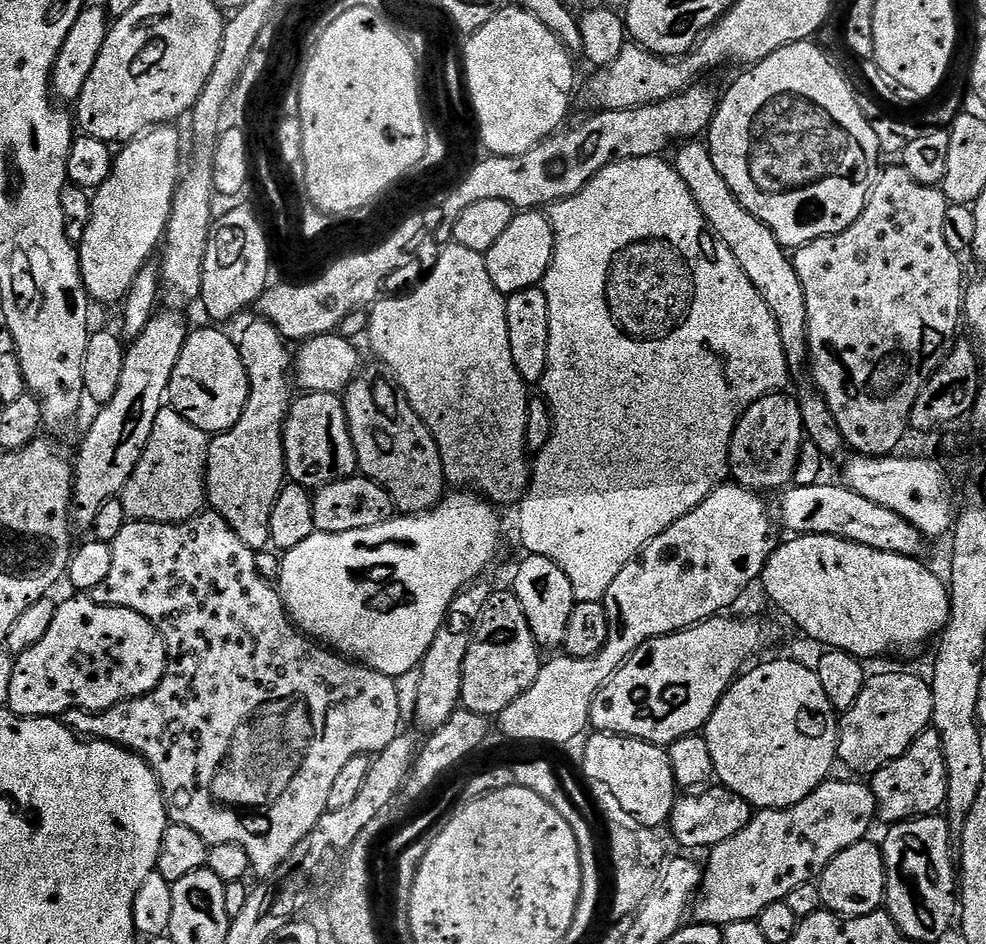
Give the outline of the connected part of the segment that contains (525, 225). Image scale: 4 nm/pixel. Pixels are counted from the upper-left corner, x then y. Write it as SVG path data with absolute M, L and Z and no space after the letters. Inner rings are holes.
M517 211L510 226L506 226L506 231L502 233L502 238L498 238L498 242L494 242L494 246L484 253L486 270L490 270L490 282L494 282L494 286L505 294L543 285L546 270L554 258L555 245L552 224L543 211Z

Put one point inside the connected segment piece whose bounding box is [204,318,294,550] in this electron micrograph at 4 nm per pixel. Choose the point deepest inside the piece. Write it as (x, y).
(245, 474)

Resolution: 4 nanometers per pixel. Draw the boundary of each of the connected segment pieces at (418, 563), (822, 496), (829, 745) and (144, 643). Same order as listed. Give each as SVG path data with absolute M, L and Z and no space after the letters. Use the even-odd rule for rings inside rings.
M456 490L452 493L445 495L444 499L436 505L435 508L429 510L429 512L418 512L415 514L396 514L392 519L382 522L378 526L370 526L366 530L350 530L346 534L326 534L325 532L316 531L310 538L306 538L306 542L301 542L299 546L294 546L289 552L283 553L282 559L284 561L280 564L280 584L278 580L278 591L280 596L284 599L284 608L288 611L288 615L292 617L292 623L304 633L305 636L319 642L321 645L327 646L329 649L335 650L339 655L345 658L351 658L353 661L359 662L367 666L367 668L373 668L378 670L382 674L386 674L390 677L401 676L406 674L410 670L419 668L421 662L424 660L424 655L430 650L430 642L434 642L434 634L438 634L438 626L442 626L442 622L446 618L446 610L450 606L450 602L454 602L454 598L463 590L463 588L473 582L479 581L480 576L492 563L496 560L496 551L500 548L500 516L498 513L497 505L487 501L483 496L477 494L472 490Z
M840 482L798 484L779 493L778 520L783 527L785 524L789 528L789 533L798 536L833 536L890 554L921 555L920 547L926 544L925 537L921 536L913 524L906 522L902 514L894 514L894 510L886 510L886 506L878 506L878 502L862 498L862 494L854 494L854 490L844 487Z
M772 660L769 664L749 667L736 677L710 714L702 729L704 741L710 746L712 771L723 787L738 794L753 809L789 808L806 798L818 785L829 779L830 766L838 758L838 713L833 708L815 667L796 660Z
M72 594L69 600L60 600L56 605L54 622L50 622L50 630L46 630L46 638L42 642L37 642L35 646L30 646L20 656L15 657L16 665L14 666L14 678L10 678L10 698L7 707L12 709L15 716L21 718L26 716L50 716L53 718L63 717L71 708L80 708L84 712L105 712L108 708L113 708L115 704L121 704L127 700L133 700L139 696L152 692L162 682L164 671L168 665L168 647L162 638L160 631L153 626L142 614L138 614L129 608L114 608L111 604L99 604L92 600L88 594Z

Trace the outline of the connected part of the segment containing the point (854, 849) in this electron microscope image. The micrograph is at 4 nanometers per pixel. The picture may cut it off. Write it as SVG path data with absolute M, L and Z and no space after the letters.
M865 838L842 850L842 854L834 857L818 877L820 903L827 911L847 918L865 916L885 907L884 891L888 885L888 875L884 869L884 850L879 843L871 844L870 841Z

